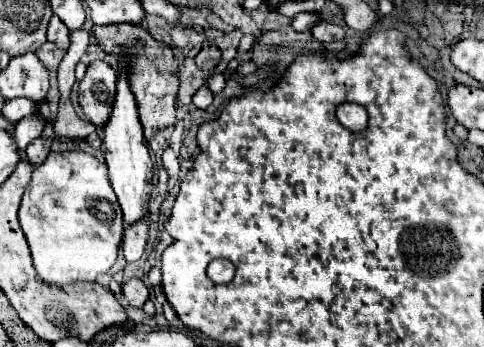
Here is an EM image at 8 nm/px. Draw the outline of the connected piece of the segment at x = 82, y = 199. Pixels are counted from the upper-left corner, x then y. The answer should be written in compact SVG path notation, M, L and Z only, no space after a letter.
M52 151L42 165L34 167L18 219L38 275L54 285L96 281L98 275L108 273L124 233L122 211L108 183L106 163L84 151Z

